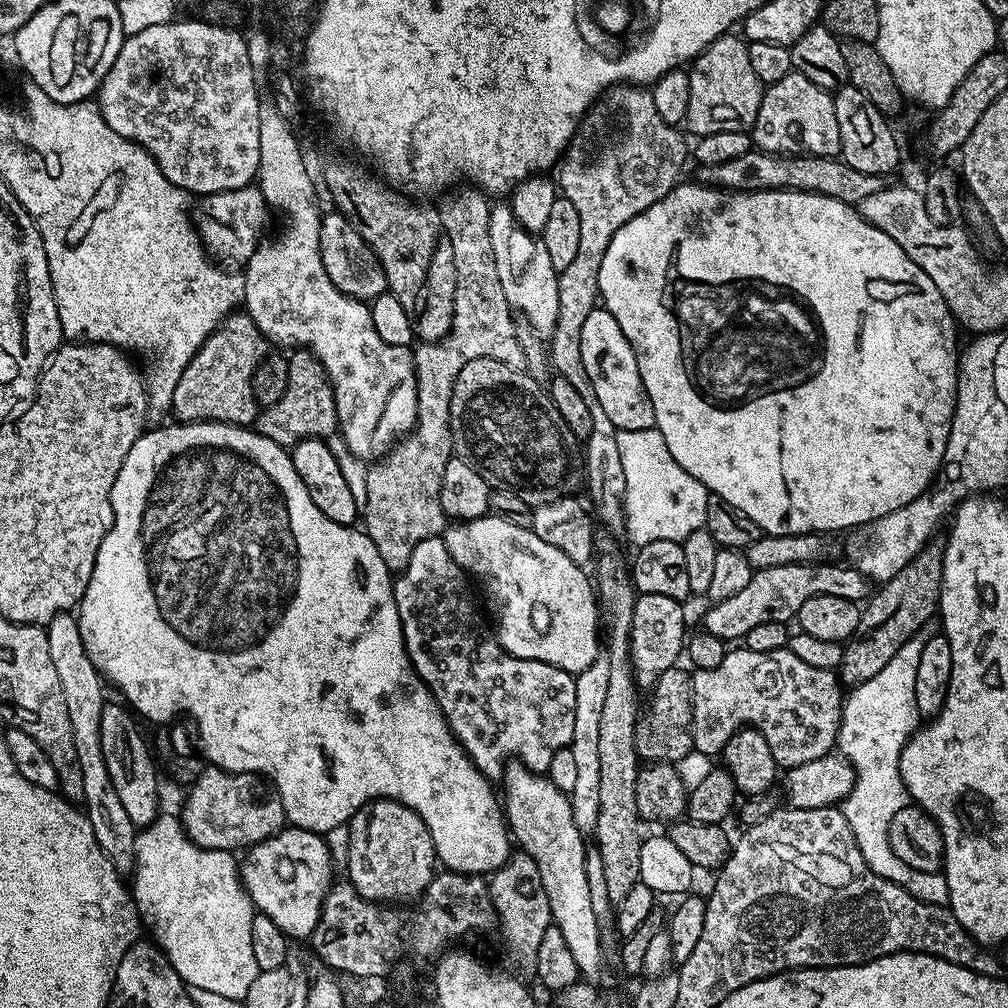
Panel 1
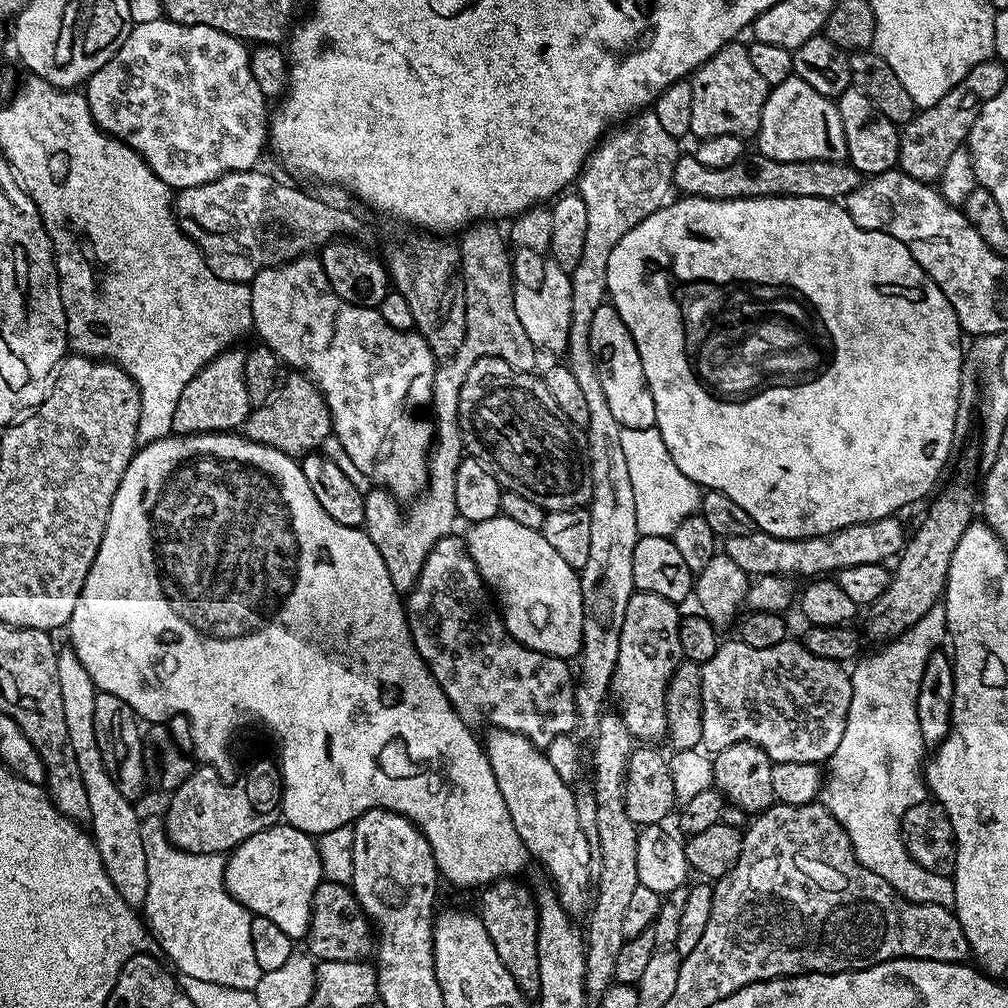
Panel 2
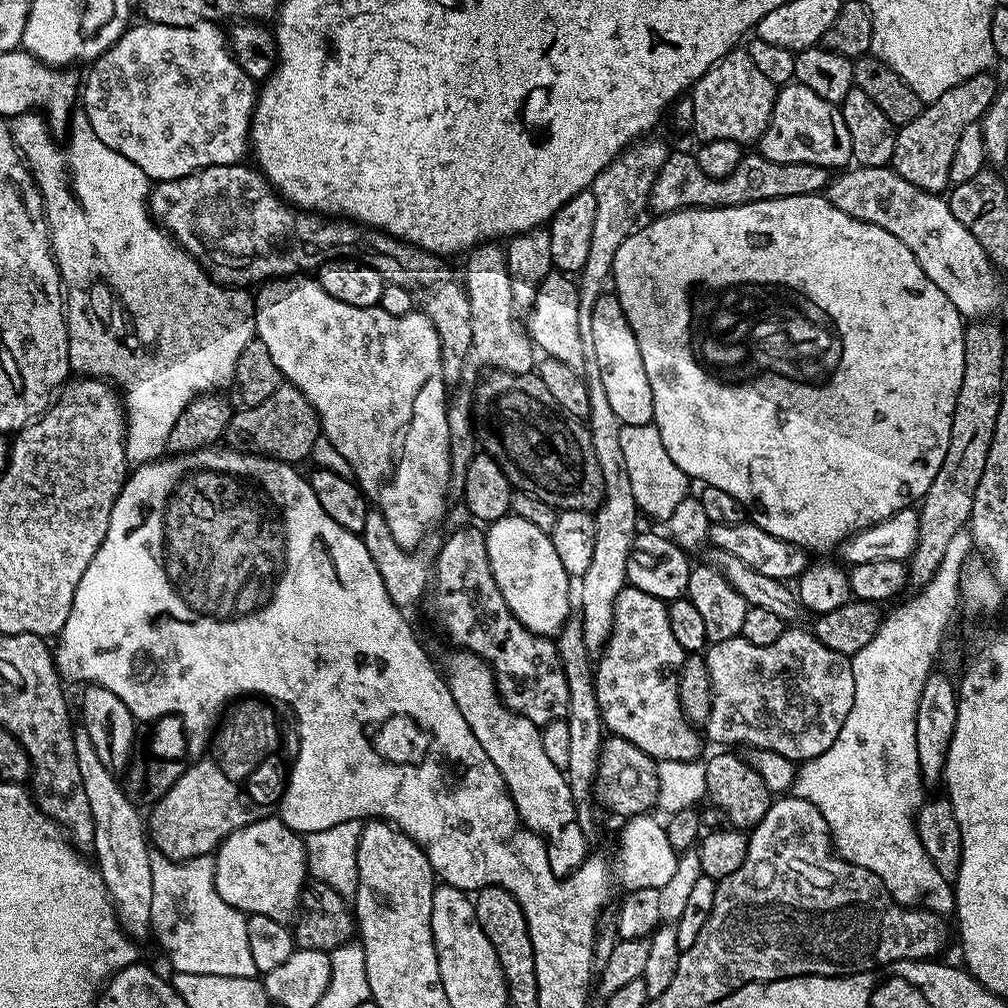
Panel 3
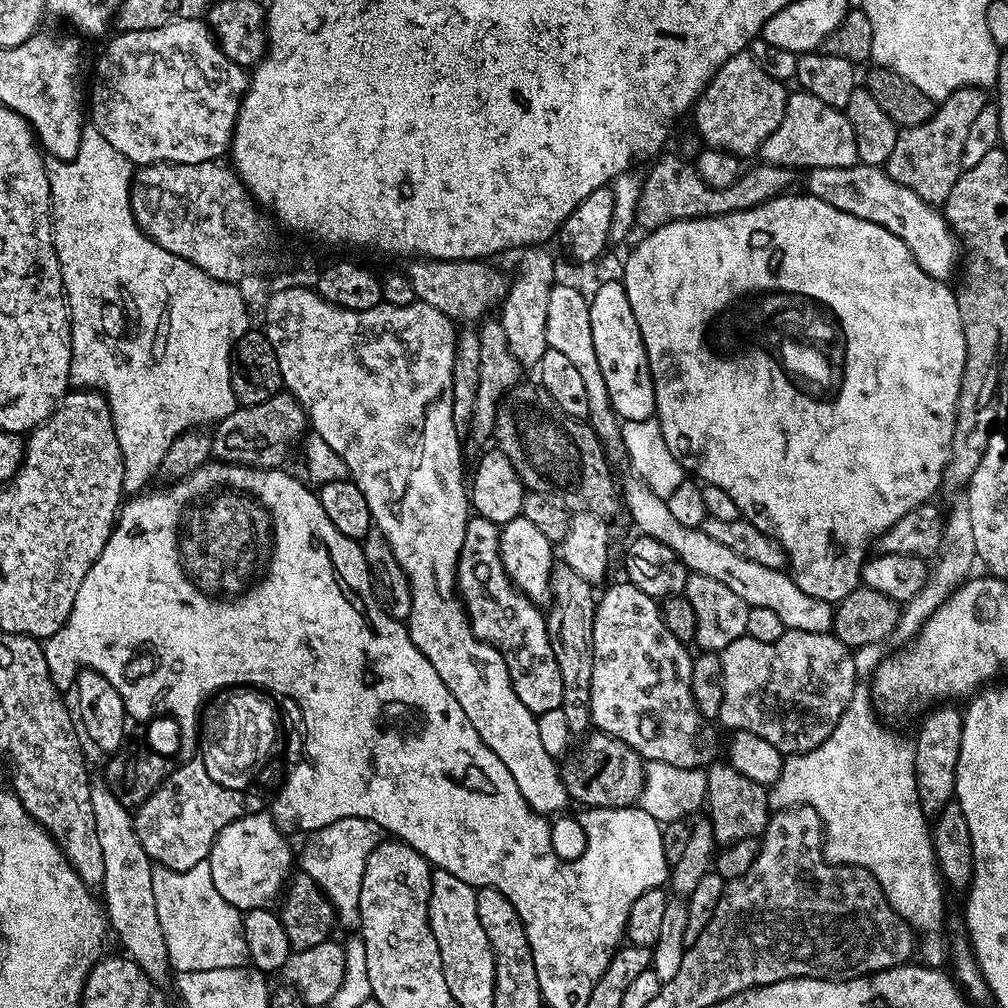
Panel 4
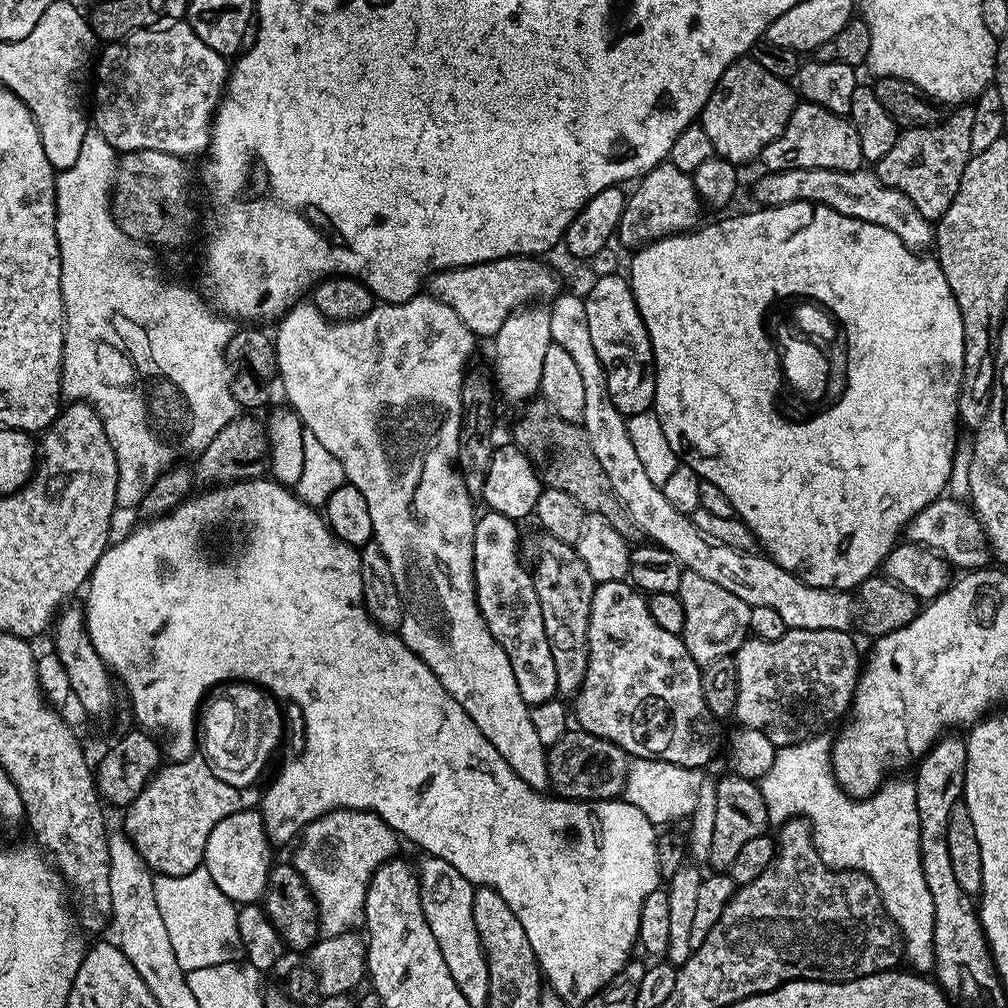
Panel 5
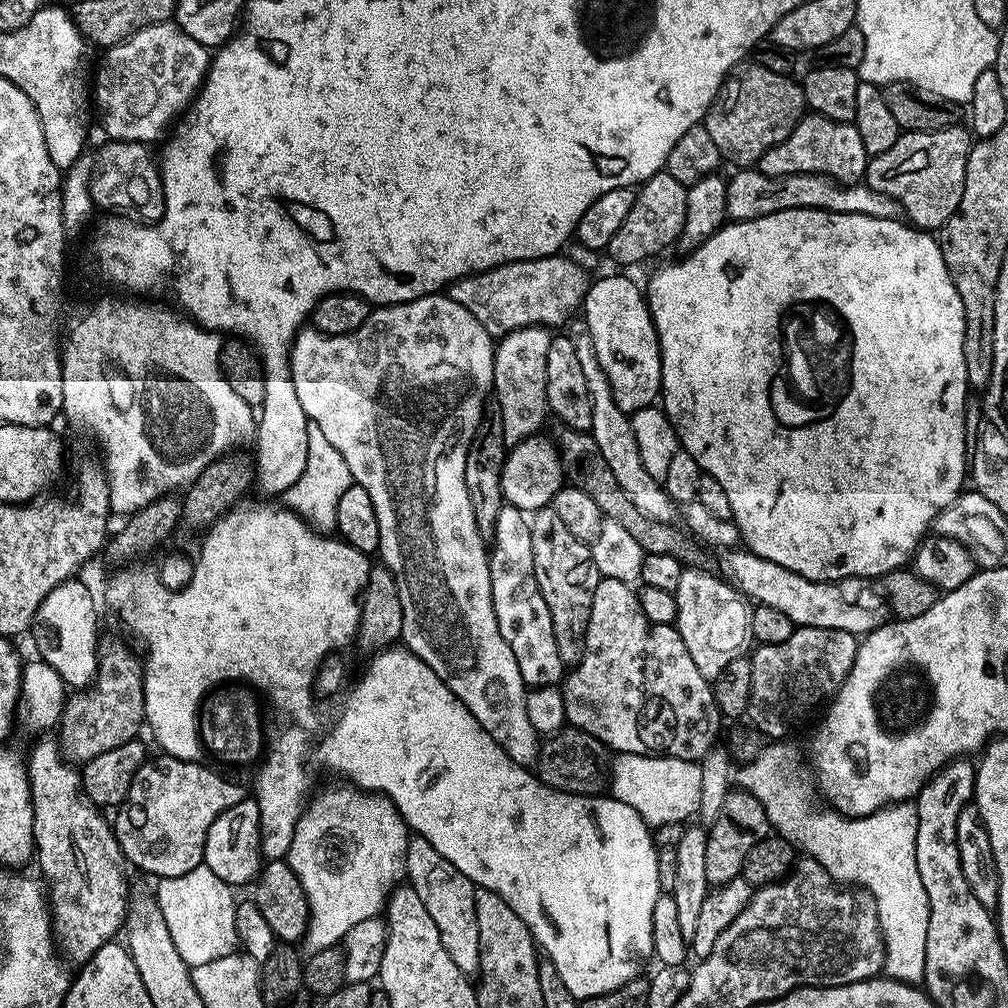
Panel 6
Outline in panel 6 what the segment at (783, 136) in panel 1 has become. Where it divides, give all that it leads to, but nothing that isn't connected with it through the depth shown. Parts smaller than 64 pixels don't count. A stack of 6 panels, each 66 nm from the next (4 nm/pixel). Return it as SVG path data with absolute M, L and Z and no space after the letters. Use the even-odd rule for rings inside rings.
M805 114L786 139L766 150L766 154L762 154L758 161L758 170L767 176L818 174L837 180L840 184L859 184L864 180L869 159L855 123L843 124L825 116Z

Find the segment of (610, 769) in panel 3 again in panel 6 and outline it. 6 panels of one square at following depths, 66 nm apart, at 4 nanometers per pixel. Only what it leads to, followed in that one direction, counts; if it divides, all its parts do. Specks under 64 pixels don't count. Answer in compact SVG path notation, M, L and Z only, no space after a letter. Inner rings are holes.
M565 726L541 743L534 771L540 781L551 788L576 792L580 796L595 796L605 791L610 780L610 750L601 740L586 734L581 728Z

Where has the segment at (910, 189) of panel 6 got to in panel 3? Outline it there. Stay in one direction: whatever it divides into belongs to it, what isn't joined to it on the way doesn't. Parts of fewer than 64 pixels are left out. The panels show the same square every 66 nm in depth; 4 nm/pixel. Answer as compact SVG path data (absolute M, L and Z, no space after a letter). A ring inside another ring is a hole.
M979 72L974 74L974 78L946 90L946 94L942 94L942 98L938 98L933 104L925 106L918 118L914 118L914 122L899 125L890 165L892 171L922 190L943 193L952 184L950 164L955 150L958 149L962 132L966 126L983 117L997 91L998 83L996 84L992 74Z

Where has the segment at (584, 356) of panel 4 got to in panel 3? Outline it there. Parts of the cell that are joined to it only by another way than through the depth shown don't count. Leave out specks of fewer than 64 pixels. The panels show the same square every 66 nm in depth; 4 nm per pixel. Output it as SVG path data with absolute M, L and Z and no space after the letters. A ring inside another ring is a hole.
M559 270L549 272L548 277L536 289L536 301L532 303L526 331L535 347L541 353L558 358L570 366L583 369L586 341L580 333L580 289L571 275Z

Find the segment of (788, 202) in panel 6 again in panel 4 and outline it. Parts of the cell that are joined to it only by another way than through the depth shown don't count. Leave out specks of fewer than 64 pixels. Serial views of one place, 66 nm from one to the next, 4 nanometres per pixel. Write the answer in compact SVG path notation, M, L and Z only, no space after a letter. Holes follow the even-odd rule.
M857 162L845 168L814 168L807 173L807 176L807 195L818 198L822 202L830 202L830 206L834 206L846 214L854 214L854 218L874 222L878 226L890 230L890 234L894 234L894 238L898 238L908 247L910 254L918 262L918 266L922 266L922 270L926 270L926 274L930 274L935 280L951 281L952 271L956 268L958 237L949 228L948 221L944 219L943 211L939 207L922 202L922 198L918 198L918 194L914 194L914 190L906 190L906 186L894 182L894 178L890 178L883 167L875 168L869 164Z

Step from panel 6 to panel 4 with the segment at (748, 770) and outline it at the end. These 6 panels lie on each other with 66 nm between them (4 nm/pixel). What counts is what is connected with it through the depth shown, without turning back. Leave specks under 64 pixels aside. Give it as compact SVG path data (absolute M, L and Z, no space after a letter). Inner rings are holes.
M864 682L857 683L856 692L850 698L850 702L846 706L846 710L842 714L838 726L834 726L830 738L826 738L826 742L822 742L814 750L792 754L785 759L780 775L768 788L768 806L769 809L779 810L805 804L816 811L818 818L824 824L822 847L824 856L828 859L829 864L842 864L854 868L870 870L870 874L874 874L874 878L878 878L878 882L882 886L882 890L886 894L890 906L900 916L901 920L905 920L912 928L912 931L918 934L919 959L929 968L943 969L950 956L950 944L946 936L944 940L944 892L946 893L946 888L942 883L942 877L936 867L936 855L932 849L930 820L922 810L920 799L918 798L918 782L916 781L916 771L914 770L914 744L909 737L907 740L906 737L899 736L894 729L887 728L887 726L876 717L876 714L878 715L878 712L874 707L869 685Z

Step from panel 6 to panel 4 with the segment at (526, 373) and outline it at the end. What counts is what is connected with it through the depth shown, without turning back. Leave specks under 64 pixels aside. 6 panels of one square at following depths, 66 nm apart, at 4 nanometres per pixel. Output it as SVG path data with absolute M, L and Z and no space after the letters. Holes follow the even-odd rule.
M533 246L521 255L524 257L520 260L520 269L507 285L500 308L502 312L498 314L500 325L506 330L508 352L514 354L521 366L539 365L542 354L549 348L546 338L546 306L550 302L550 290L557 276L556 264L548 250L544 246Z

